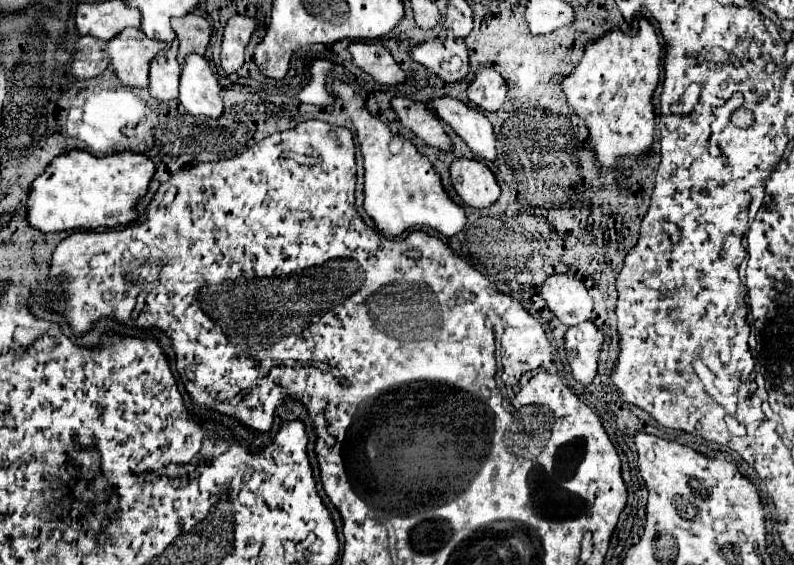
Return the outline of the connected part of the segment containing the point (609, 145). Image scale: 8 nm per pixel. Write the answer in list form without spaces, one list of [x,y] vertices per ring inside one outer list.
[[[639,19],[639,33],[625,35],[619,29],[609,31],[603,39],[585,47],[581,63],[561,83],[567,103],[587,123],[589,139],[595,149],[601,169],[617,169],[617,159],[623,155],[643,155],[655,134],[655,114],[652,105],[659,84],[662,45],[647,19]]]

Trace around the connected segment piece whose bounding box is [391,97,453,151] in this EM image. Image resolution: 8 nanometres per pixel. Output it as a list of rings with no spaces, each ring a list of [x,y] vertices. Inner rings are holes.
[[[395,97],[391,101],[391,107],[395,109],[401,123],[409,131],[413,131],[419,139],[423,139],[427,145],[437,147],[441,151],[453,149],[453,141],[445,133],[441,121],[437,119],[437,115],[433,115],[429,107],[425,107],[425,103],[417,103],[405,97]]]

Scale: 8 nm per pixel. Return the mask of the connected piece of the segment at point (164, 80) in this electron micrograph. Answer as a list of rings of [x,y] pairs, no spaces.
[[[177,41],[169,47],[167,55],[159,53],[151,61],[151,83],[149,93],[159,101],[171,101],[179,97],[179,75],[181,65],[177,63]]]

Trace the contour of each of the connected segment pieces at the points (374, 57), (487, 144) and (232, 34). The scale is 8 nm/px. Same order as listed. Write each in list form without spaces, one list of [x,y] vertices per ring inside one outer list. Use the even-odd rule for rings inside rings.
[[[377,41],[377,43],[351,43],[349,51],[355,63],[369,73],[381,85],[397,85],[407,79],[401,67],[395,63],[391,53]]]
[[[441,97],[433,103],[437,115],[453,127],[453,131],[469,145],[469,149],[479,159],[485,159],[489,163],[497,159],[495,133],[489,119],[483,113],[473,111],[471,107],[453,97]]]
[[[235,15],[229,19],[225,33],[223,33],[223,47],[221,47],[221,67],[227,73],[235,73],[241,69],[245,61],[245,47],[251,41],[251,35],[259,27],[259,21]]]

